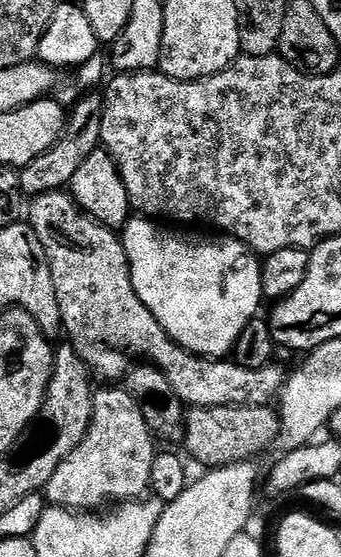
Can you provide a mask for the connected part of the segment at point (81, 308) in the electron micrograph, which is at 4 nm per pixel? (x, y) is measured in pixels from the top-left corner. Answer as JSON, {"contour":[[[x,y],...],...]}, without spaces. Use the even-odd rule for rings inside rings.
{"contour":[[[68,190],[36,196],[28,204],[27,222],[51,265],[61,326],[64,334],[69,334],[68,346],[76,349],[98,380],[124,380],[131,370],[129,359],[137,359],[133,361],[148,361],[158,367],[181,402],[190,408],[267,407],[280,396],[287,371],[278,365],[247,369],[235,361],[206,359],[184,351],[155,321],[155,313],[139,301],[121,235],[86,215]]]}

